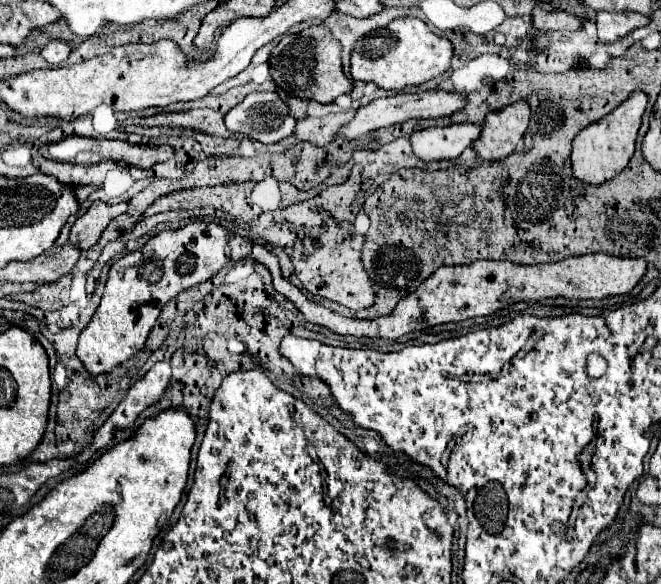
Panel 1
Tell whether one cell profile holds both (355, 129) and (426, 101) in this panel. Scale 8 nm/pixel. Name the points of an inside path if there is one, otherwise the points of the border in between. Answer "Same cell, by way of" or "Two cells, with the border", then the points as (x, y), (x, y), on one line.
Same cell, by way of (391, 113)

